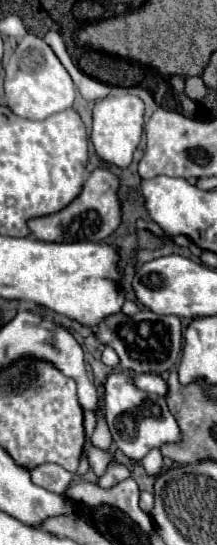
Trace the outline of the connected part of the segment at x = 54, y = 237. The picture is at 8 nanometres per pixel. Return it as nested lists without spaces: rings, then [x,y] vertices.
[[[95,169],[89,179],[85,181],[85,187],[81,195],[67,205],[63,211],[37,217],[29,221],[29,227],[33,235],[41,241],[57,241],[57,243],[71,243],[71,241],[103,241],[109,237],[121,223],[121,201],[119,201],[119,177],[113,175],[109,169]]]

